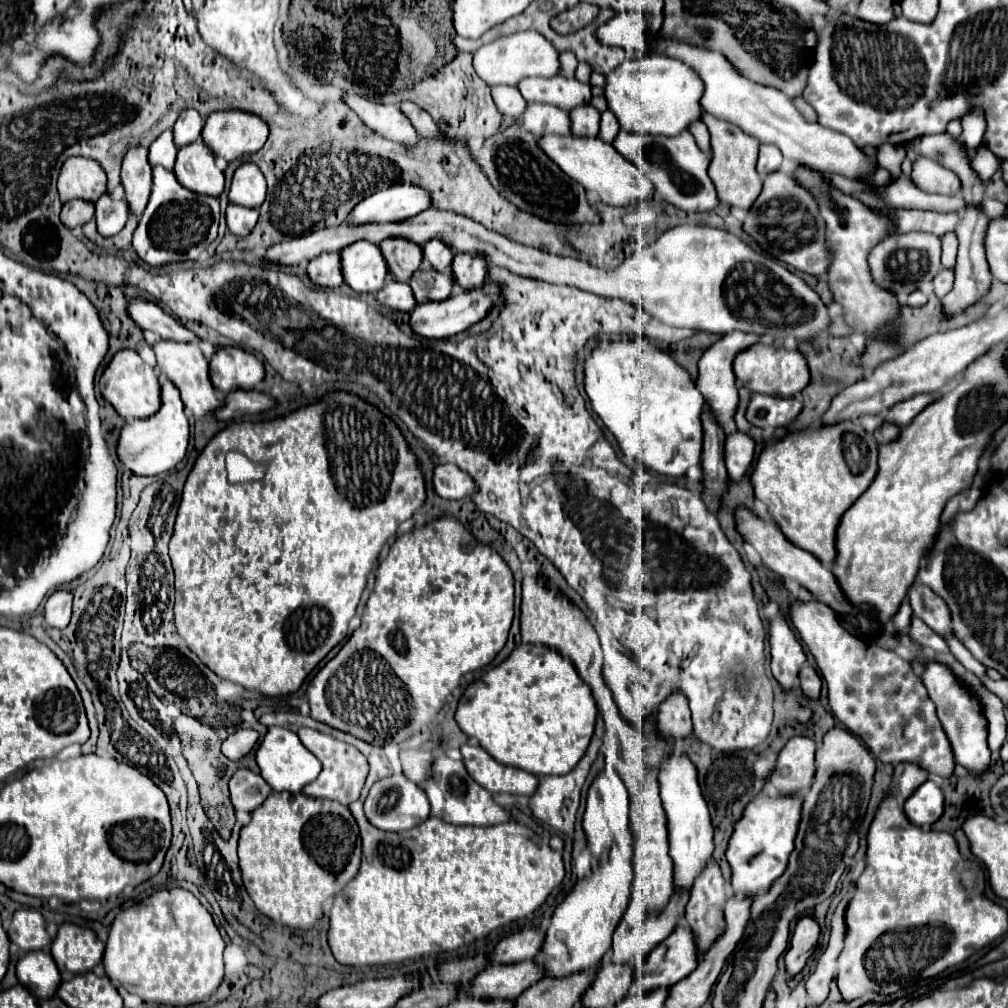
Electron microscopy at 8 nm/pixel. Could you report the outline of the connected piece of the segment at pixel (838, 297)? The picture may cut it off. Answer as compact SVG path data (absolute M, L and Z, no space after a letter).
M801 169L795 171L795 177L813 193L813 197L819 203L821 217L827 223L827 239L833 249L833 265L831 265L831 271L827 277L829 289L833 293L835 301L843 307L845 321L869 341L869 339L873 339L873 335L871 335L873 329L877 329L879 325L897 317L897 313L899 313L899 299L893 293L877 287L873 283L873 277L867 267L867 255L869 255L871 247L877 245L885 235L889 235L891 221L885 217L877 217L861 201L833 189L823 177L815 177L813 173L801 171Z

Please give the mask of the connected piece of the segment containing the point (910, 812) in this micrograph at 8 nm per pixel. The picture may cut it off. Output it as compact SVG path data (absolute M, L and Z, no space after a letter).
M929 779L925 781L907 801L905 801L905 815L911 823L919 827L927 827L935 823L943 813L943 793L941 789Z

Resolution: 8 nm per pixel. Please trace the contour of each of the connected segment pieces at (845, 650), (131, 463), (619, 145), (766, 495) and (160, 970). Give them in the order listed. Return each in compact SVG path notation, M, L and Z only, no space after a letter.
M813 599L813 601L795 601L789 609L789 617L793 627L797 629L803 643L809 647L811 655L815 657L815 663L827 683L829 691L829 705L835 713L835 717L861 741L867 745L867 749L881 759L883 763L903 763L911 761L921 765L931 775L951 777L953 775L953 751L949 747L947 735L943 733L943 727L935 715L935 705L927 695L925 685L921 683L919 675L913 671L913 667L897 657L895 651L881 649L873 641L865 641L859 637L853 637L845 629L841 629L835 613L829 609L829 605Z
M159 379L159 385L161 385L161 409L153 417L125 423L117 443L117 457L123 463L123 467L133 475L141 477L153 477L173 469L185 457L189 445L189 421L183 413L179 389L169 379Z
M619 131L613 141L613 147L625 159L629 159L641 173L645 173L649 177L649 181L655 187L655 193L663 201L667 201L683 211L711 211L713 207L717 207L717 203L719 203L717 191L715 191L713 181L707 175L709 157L701 153L701 149L697 147L697 143L689 131L679 133L675 137L639 135L639 133Z
M849 421L847 427L843 423L819 425L787 433L781 441L763 447L755 469L751 471L755 497L767 505L769 515L783 535L793 545L815 555L827 569L833 567L837 555L835 531L841 515L867 491L877 473L877 461L871 461L867 469L859 473L861 457L869 457L869 433L857 421Z
M165 889L115 917L103 967L113 984L123 985L143 1001L193 1005L211 997L219 987L223 979L223 949L225 941L199 899L185 889Z

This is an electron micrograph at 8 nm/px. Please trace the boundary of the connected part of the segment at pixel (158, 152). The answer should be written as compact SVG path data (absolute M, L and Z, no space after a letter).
M163 131L149 147L149 161L151 165L163 165L165 169L173 169L175 157L177 157L177 145L173 143L173 131Z

